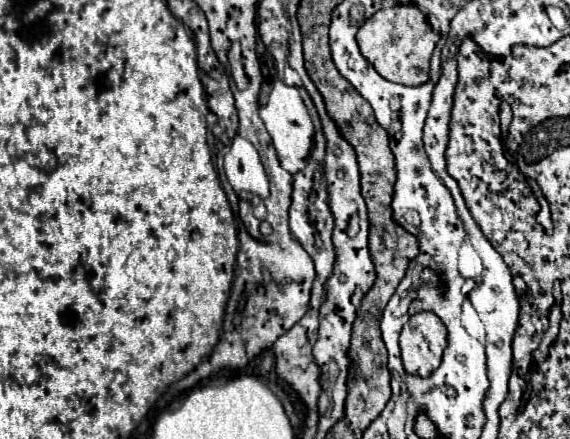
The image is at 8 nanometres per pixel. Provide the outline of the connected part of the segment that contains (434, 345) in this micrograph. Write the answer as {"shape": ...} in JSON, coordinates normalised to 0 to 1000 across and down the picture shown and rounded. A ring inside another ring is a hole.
{"shape":[[[754,708],[730,713],[702,763],[709,841],[733,859],[751,859],[775,822],[782,795],[782,745]]]}

